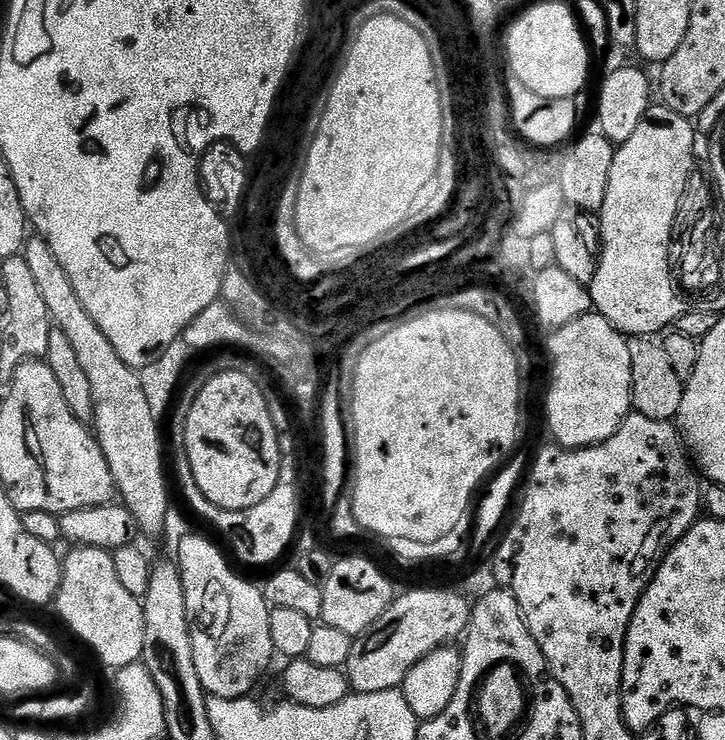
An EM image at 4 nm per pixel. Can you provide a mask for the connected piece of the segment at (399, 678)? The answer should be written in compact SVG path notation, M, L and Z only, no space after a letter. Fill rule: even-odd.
M416 588L393 599L382 618L352 641L346 665L348 686L352 692L378 694L382 690L399 689L406 674L426 654L451 645L463 637L468 626L470 600L448 588Z

